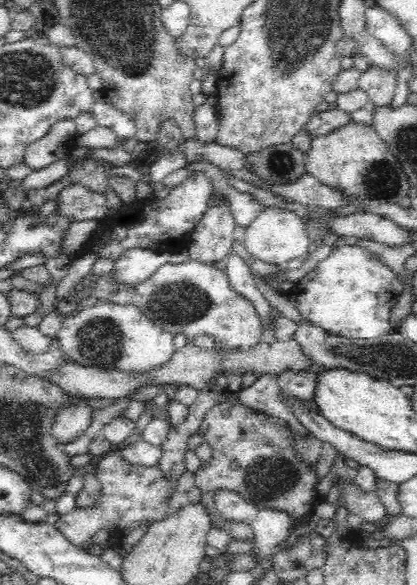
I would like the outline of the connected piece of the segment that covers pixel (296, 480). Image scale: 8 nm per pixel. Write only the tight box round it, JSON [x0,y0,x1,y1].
[194,398,318,525]

